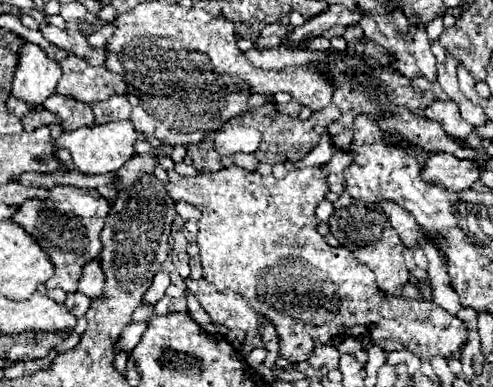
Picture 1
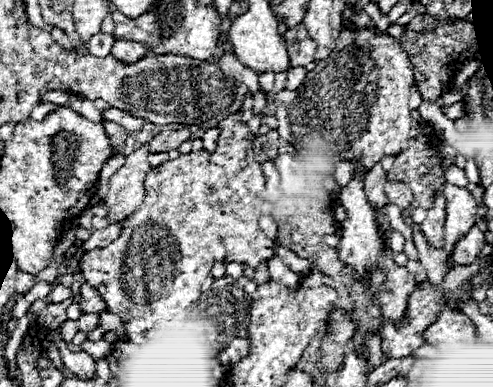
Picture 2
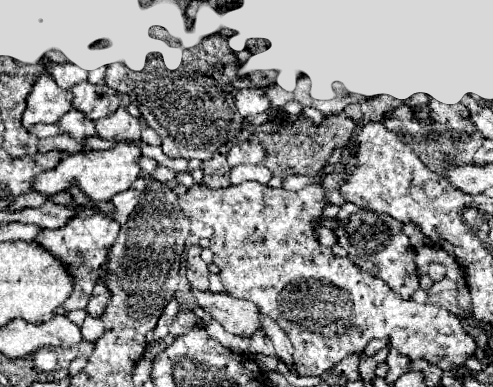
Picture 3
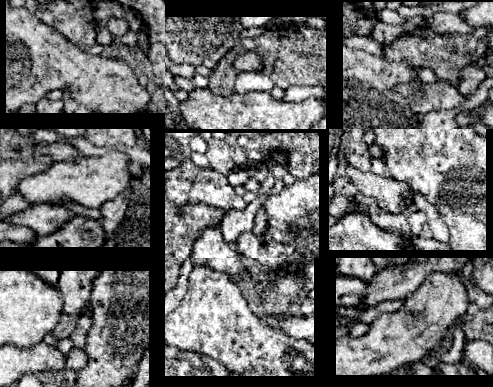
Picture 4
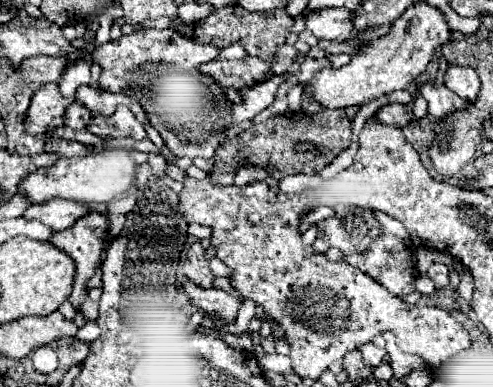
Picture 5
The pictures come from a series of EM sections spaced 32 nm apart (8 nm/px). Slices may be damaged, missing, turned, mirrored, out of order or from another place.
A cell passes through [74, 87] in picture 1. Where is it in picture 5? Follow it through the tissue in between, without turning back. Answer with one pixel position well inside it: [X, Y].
[104, 103]

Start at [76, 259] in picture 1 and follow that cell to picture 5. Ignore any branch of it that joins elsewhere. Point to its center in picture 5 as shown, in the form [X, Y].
[84, 242]

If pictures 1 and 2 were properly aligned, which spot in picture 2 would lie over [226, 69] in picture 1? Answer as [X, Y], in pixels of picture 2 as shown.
[358, 153]

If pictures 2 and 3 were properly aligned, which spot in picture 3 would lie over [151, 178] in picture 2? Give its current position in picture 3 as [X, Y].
[232, 293]

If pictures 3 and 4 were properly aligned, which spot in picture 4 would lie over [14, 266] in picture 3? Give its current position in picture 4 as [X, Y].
[2, 293]

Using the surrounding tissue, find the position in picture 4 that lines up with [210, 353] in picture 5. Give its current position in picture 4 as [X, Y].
[368, 236]

